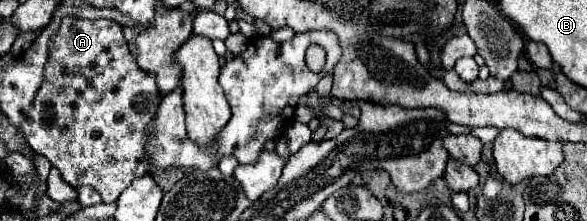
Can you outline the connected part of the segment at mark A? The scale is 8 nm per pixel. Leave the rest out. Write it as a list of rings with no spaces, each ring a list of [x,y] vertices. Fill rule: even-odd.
[[[63,18],[59,32],[51,40],[43,84],[35,94],[27,120],[21,124],[21,132],[37,154],[59,168],[67,184],[73,188],[93,186],[101,192],[103,202],[109,204],[115,202],[135,178],[147,174],[145,148],[147,140],[155,134],[149,132],[149,124],[157,116],[161,100],[163,96],[159,96],[159,90],[155,88],[155,76],[143,72],[139,64],[135,64],[135,56],[131,56],[117,22]]]

